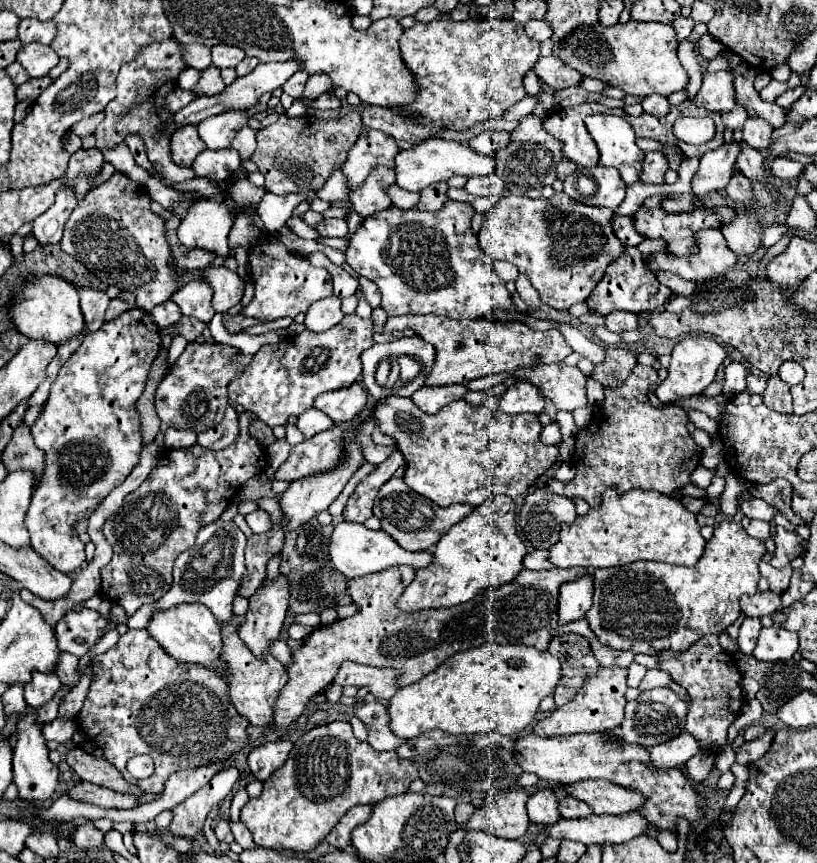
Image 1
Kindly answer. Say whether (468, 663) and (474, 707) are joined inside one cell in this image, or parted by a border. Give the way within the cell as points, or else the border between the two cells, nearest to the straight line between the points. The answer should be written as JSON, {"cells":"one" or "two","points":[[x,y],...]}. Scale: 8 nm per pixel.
{"cells":"one","points":[[467,686]]}

